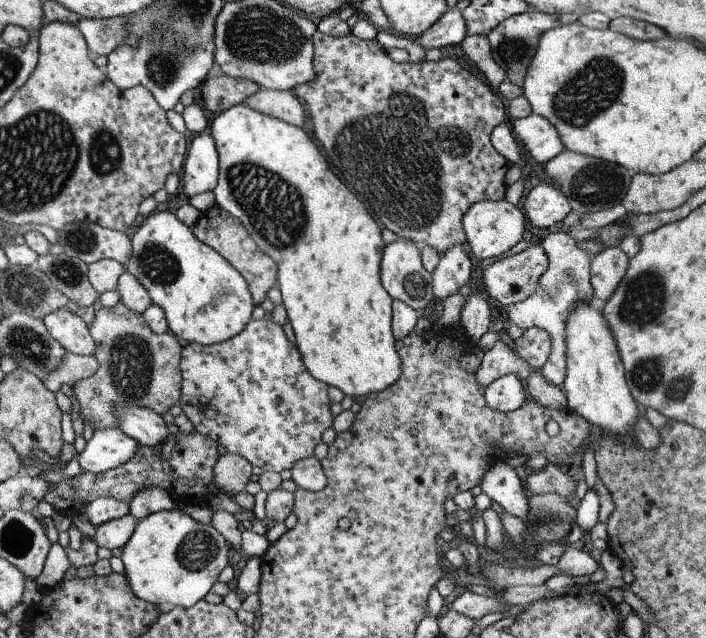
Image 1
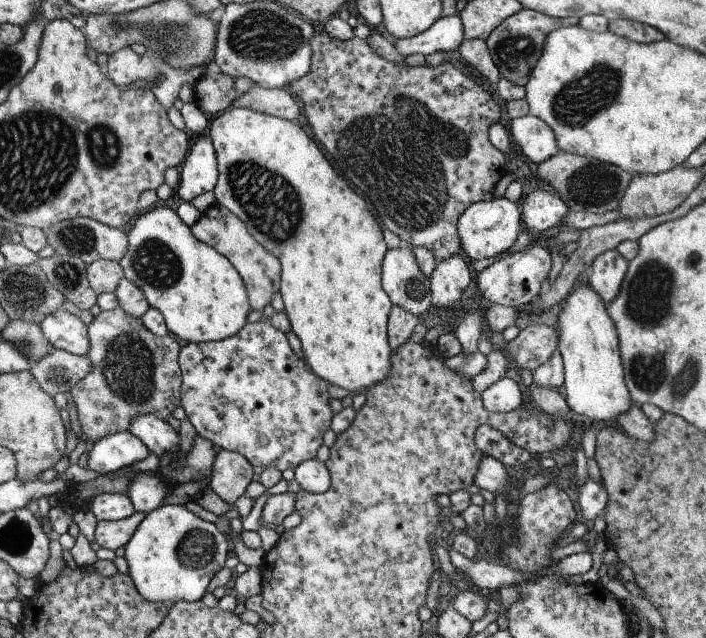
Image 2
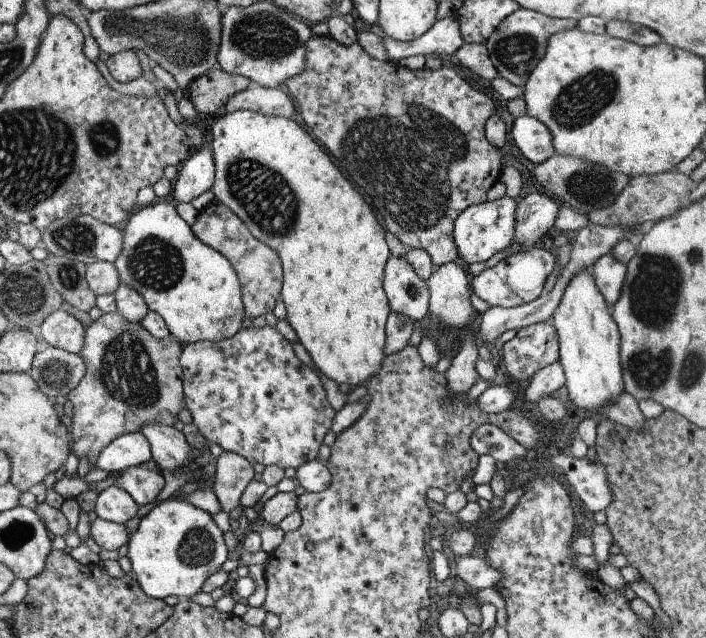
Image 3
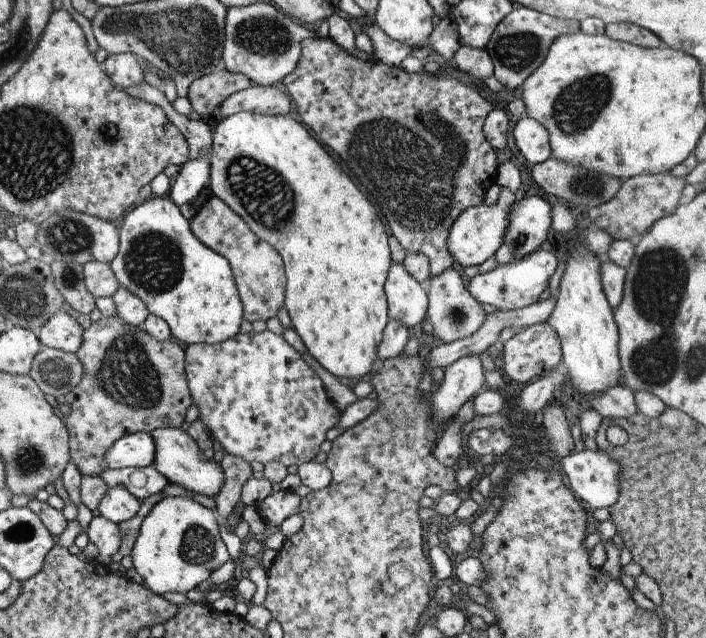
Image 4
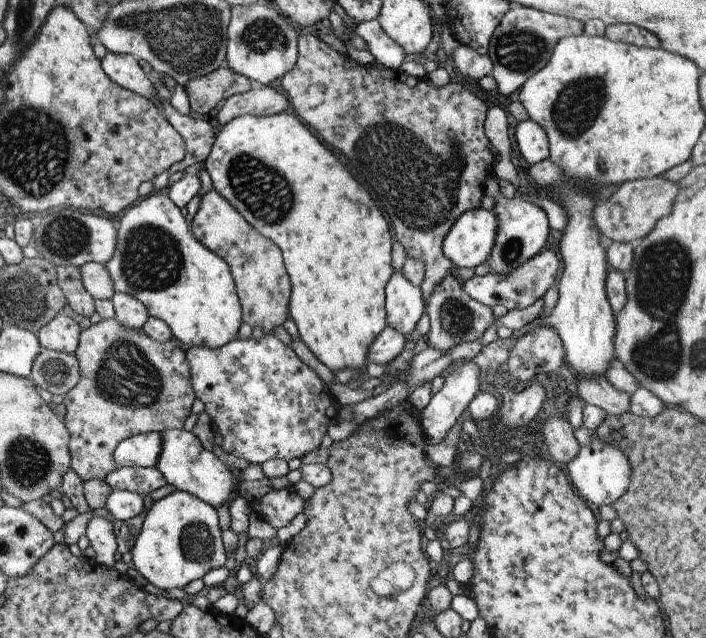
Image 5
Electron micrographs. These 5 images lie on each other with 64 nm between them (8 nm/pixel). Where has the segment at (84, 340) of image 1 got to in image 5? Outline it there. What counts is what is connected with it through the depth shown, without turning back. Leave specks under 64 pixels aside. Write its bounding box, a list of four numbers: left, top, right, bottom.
[35,310,81,354]

